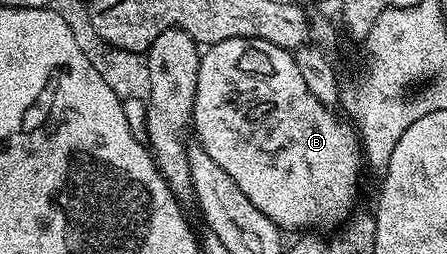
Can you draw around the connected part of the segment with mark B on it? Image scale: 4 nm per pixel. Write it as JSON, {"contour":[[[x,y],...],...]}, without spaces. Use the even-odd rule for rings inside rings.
{"contour":[[[255,37],[224,39],[220,43],[209,46],[202,53],[200,71],[196,79],[193,136],[198,136],[195,137],[197,144],[202,145],[204,151],[208,151],[208,155],[212,155],[212,160],[220,163],[220,167],[224,167],[224,171],[228,171],[228,175],[232,175],[232,179],[236,179],[240,191],[244,191],[244,195],[248,195],[248,199],[252,199],[252,203],[256,203],[256,207],[260,207],[260,211],[264,211],[264,215],[268,215],[268,219],[272,219],[272,223],[276,223],[278,228],[283,231],[289,231],[289,229],[310,231],[318,227],[314,225],[338,227],[350,217],[355,208],[354,200],[358,197],[358,172],[364,169],[364,154],[355,126],[349,120],[341,121],[334,112],[335,110],[331,106],[320,103],[320,99],[316,99],[316,95],[312,95],[312,91],[308,91],[304,78],[300,76],[300,67],[296,67],[294,62],[293,52],[276,47],[276,43],[268,43],[264,39]]]}

